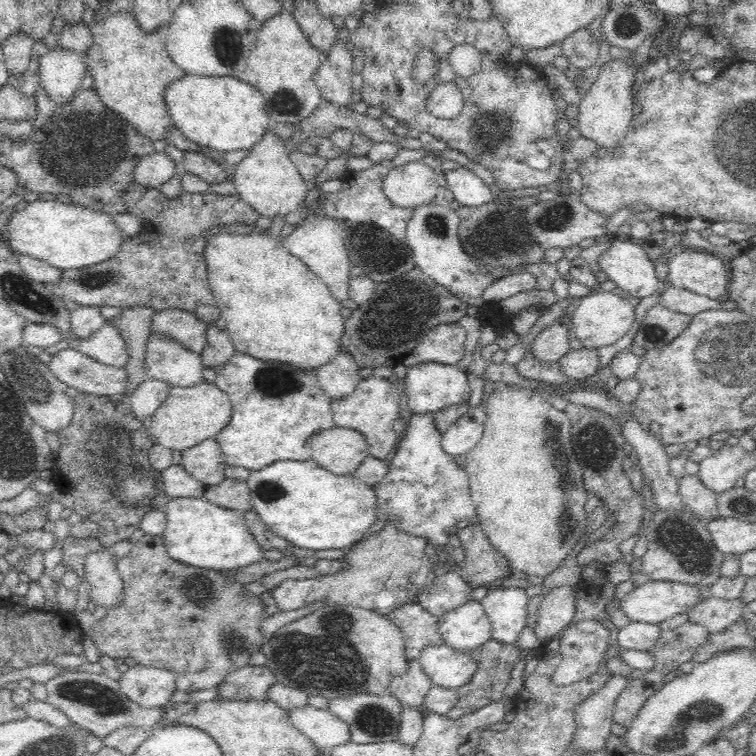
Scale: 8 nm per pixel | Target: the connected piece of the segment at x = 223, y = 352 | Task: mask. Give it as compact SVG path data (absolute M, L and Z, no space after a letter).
M210 325L206 331L206 344L200 354L203 367L224 366L234 353L236 351L227 329Z

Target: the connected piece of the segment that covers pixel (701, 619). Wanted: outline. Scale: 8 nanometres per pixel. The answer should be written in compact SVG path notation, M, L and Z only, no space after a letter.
M712 596L688 612L687 620L693 624L702 624L709 634L716 634L734 624L746 609L742 597L718 599Z

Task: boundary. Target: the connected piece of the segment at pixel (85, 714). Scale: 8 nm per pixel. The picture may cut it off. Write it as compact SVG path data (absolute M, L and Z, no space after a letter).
M69 670L57 675L45 684L48 703L60 710L72 724L78 725L96 738L104 738L108 733L120 727L138 727L149 734L158 727L158 721L164 714L164 708L142 708L129 700L119 688L119 682L103 674L89 674L78 670Z

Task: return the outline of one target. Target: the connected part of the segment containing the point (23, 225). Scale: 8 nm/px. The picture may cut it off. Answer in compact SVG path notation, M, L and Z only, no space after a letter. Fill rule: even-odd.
M36 200L29 202L24 210L15 212L5 228L8 234L7 245L16 255L28 255L63 270L88 268L111 259L125 241L120 228L114 224L113 216L99 209L85 208L74 203L54 202L54 200Z

